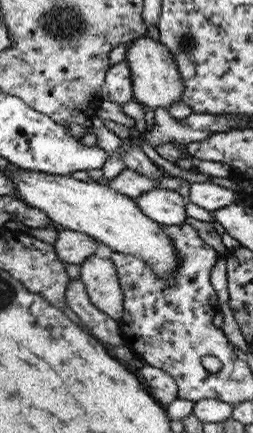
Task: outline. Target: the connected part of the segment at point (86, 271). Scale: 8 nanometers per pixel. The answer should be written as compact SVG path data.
M92 254L80 264L80 280L90 301L116 321L122 317L123 293L112 260Z

